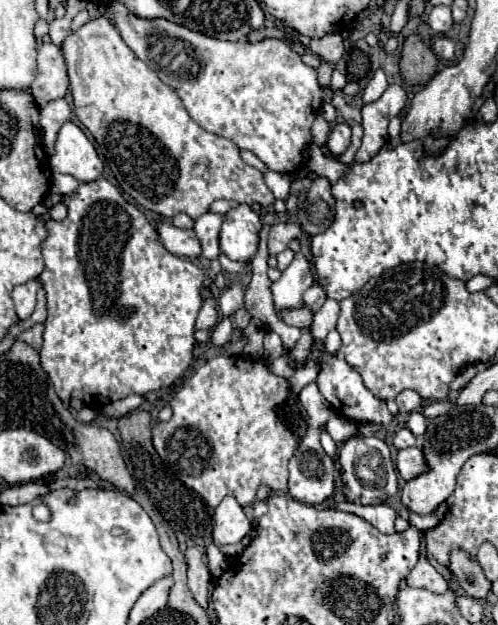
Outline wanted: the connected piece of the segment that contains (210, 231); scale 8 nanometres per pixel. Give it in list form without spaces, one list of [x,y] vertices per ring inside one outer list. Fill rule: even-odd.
[[[205,212],[201,218],[195,220],[195,234],[201,244],[201,258],[213,260],[219,256],[219,230],[221,230],[221,214]]]

